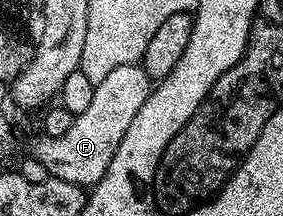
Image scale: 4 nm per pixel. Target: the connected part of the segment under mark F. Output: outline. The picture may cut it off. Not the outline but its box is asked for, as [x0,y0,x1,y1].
[33,63,153,189]

